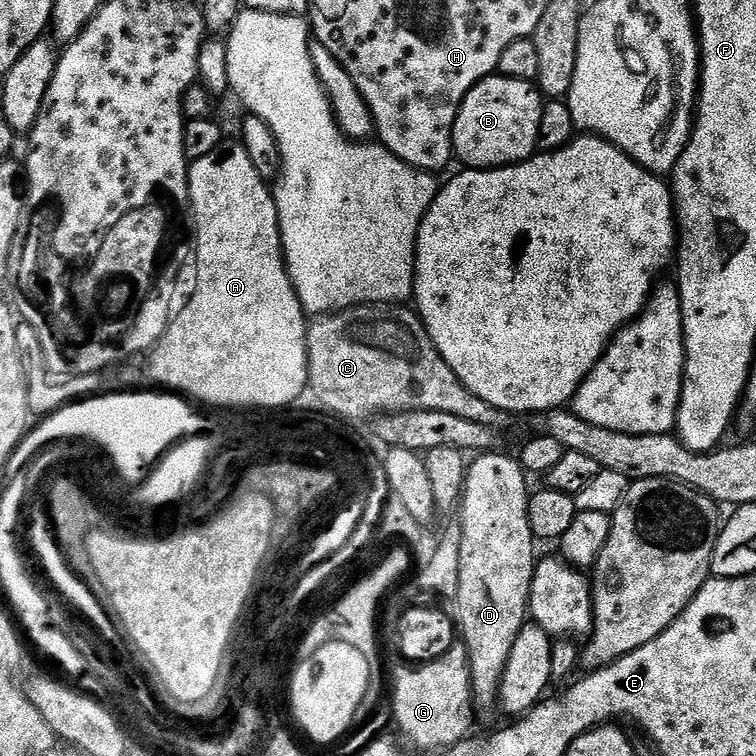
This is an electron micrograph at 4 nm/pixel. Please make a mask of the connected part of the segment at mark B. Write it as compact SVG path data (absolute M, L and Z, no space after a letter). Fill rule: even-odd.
M493 74L487 76L482 82L478 82L474 86L474 90L470 90L470 94L466 94L466 98L462 102L462 106L456 115L456 121L452 127L452 150L457 161L461 160L461 165L467 166L469 169L474 168L505 168L508 164L521 164L523 160L531 160L538 148L538 126L541 125L542 110L546 103L545 97L542 95L539 87L531 80L519 80L518 78L510 78Z

